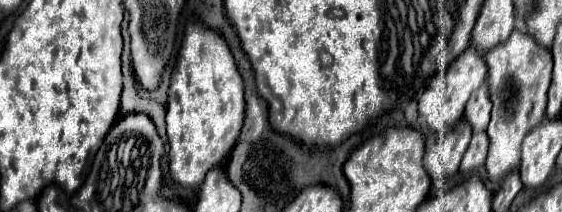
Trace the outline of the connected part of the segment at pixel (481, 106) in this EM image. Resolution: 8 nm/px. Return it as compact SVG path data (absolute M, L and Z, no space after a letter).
M484 85L474 95L470 95L470 99L466 103L466 111L464 111L464 117L470 123L474 133L486 131L486 127L490 123L490 109L492 109L492 103L490 103L490 97L488 97L486 85Z

